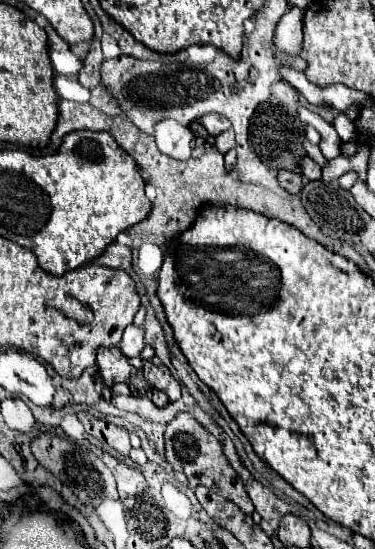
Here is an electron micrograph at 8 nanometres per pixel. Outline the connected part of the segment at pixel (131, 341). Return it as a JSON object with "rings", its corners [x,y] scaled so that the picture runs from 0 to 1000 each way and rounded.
{"rings":[[[347,590],[336,601],[331,601],[331,612],[325,612],[325,623],[315,627],[325,645],[336,652],[352,652],[352,648],[368,648],[384,634],[384,601]]]}

